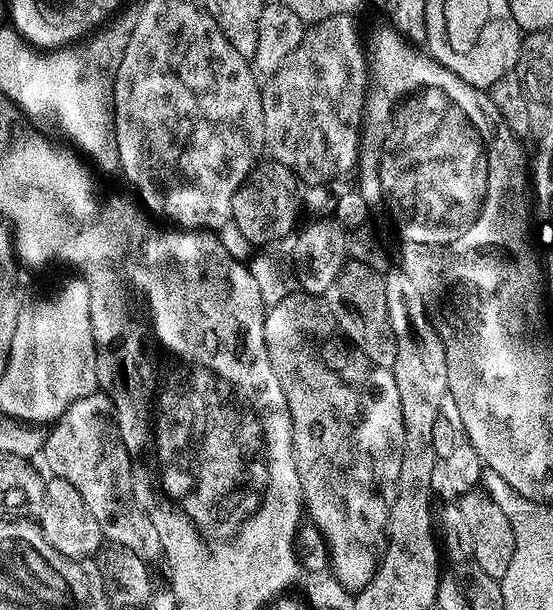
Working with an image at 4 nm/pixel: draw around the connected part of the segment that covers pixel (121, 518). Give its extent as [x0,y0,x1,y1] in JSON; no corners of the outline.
[40,390,162,562]

